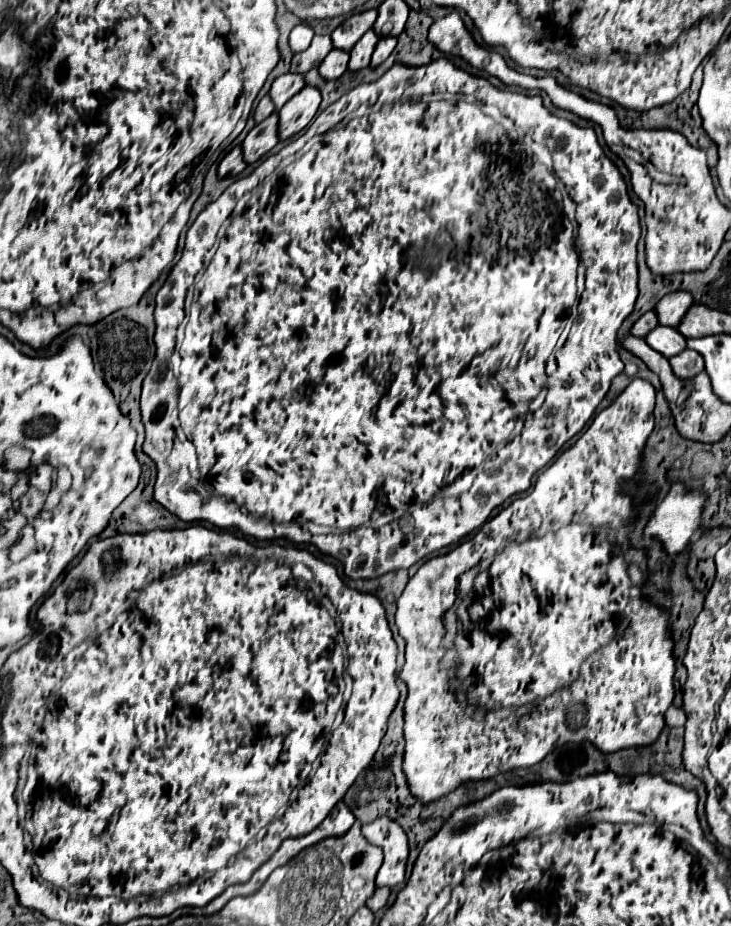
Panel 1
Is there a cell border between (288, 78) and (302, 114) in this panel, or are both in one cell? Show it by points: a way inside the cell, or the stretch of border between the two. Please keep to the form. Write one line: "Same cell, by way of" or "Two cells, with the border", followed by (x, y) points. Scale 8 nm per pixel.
Two cells, with the border (278, 112), (291, 97), (297, 95), (306, 85)

